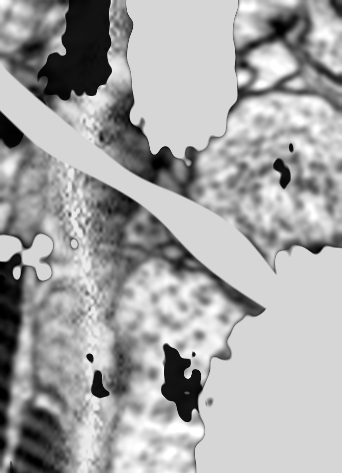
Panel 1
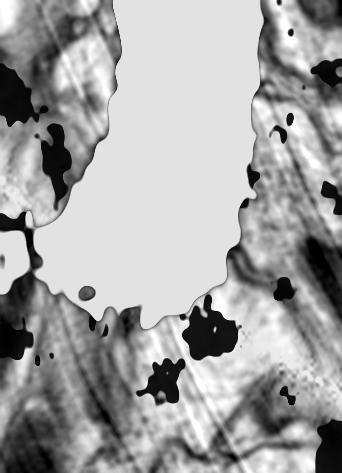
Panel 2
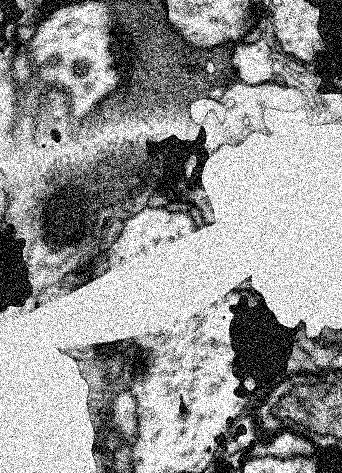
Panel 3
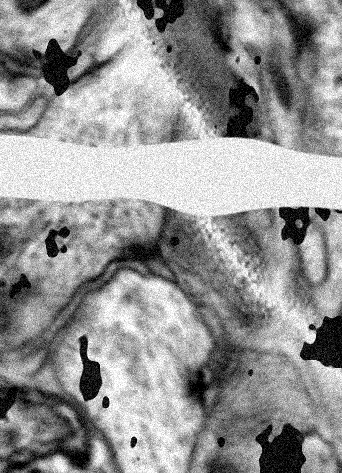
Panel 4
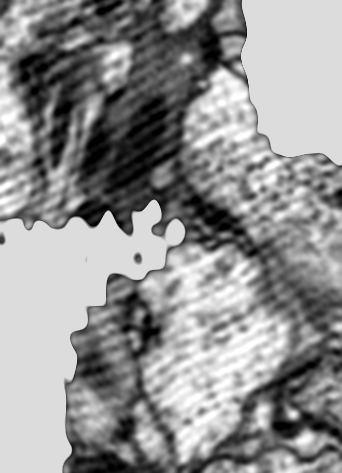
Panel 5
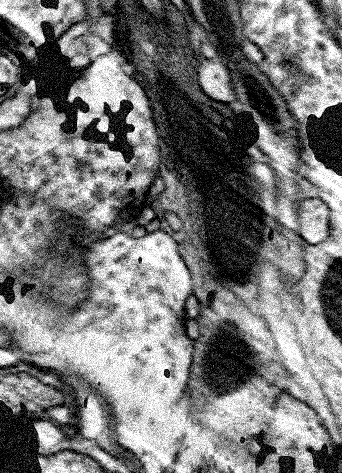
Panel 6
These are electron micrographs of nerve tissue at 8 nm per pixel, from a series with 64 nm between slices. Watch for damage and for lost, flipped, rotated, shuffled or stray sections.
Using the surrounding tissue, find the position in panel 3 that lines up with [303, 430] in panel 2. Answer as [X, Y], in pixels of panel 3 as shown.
[289, 446]

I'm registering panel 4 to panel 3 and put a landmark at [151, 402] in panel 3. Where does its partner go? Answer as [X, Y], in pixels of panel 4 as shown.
[182, 427]

